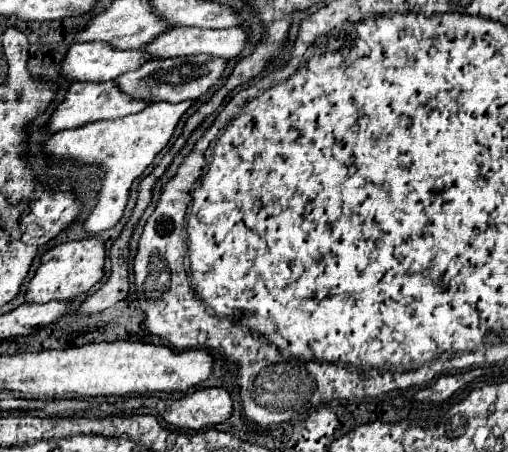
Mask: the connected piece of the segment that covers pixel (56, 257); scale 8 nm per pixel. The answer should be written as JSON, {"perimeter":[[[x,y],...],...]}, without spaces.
{"perimeter":[[[80,239],[56,245],[48,249],[40,265],[30,281],[30,287],[24,295],[26,303],[48,303],[48,301],[66,301],[76,295],[86,293],[92,285],[96,285],[104,275],[104,243],[100,239]]]}

